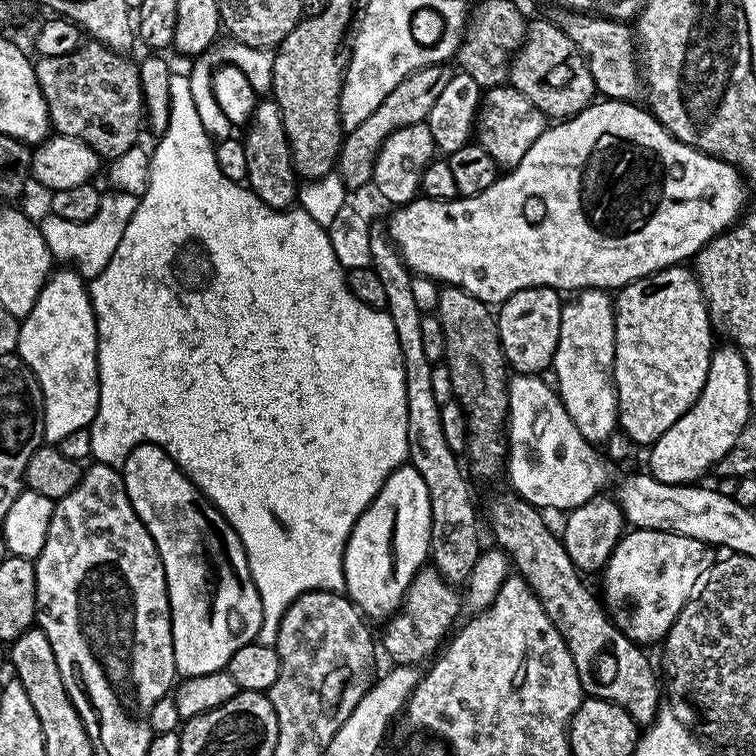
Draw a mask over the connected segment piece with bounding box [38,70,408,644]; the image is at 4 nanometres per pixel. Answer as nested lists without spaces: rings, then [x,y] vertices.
[[[179,70],[173,71],[172,77],[170,78],[168,125],[157,140],[160,141],[156,144],[156,153],[154,150],[150,156],[151,164],[149,166],[148,188],[143,196],[137,197],[128,193],[108,190],[101,195],[98,211],[94,214],[93,218],[90,218],[89,222],[69,222],[66,218],[59,218],[59,216],[51,212],[45,213],[45,217],[43,219],[40,218],[38,222],[40,225],[40,233],[44,237],[48,247],[50,247],[53,259],[74,262],[73,267],[75,271],[79,272],[84,279],[90,280],[88,284],[88,297],[92,299],[92,309],[96,315],[96,337],[98,338],[96,357],[98,358],[98,366],[100,367],[100,401],[98,402],[96,416],[90,425],[90,431],[92,433],[92,437],[90,438],[90,446],[92,447],[91,459],[102,464],[120,466],[123,465],[124,459],[132,453],[132,449],[136,445],[142,443],[156,444],[194,481],[197,488],[203,492],[205,498],[223,514],[226,522],[230,522],[230,526],[238,534],[238,538],[246,550],[250,574],[254,578],[254,586],[258,590],[258,598],[262,602],[262,610],[264,611],[264,619],[262,620],[260,633],[265,643],[272,644],[278,638],[278,626],[282,622],[282,614],[286,614],[288,607],[299,596],[307,592],[343,593],[345,591],[344,551],[346,550],[346,542],[354,530],[354,522],[358,522],[358,518],[366,510],[366,506],[370,506],[370,502],[376,497],[380,487],[383,486],[385,478],[395,468],[401,467],[408,459],[408,443],[406,442],[406,374],[402,366],[402,354],[398,346],[398,334],[394,332],[394,322],[388,316],[387,311],[372,308],[370,305],[359,301],[348,288],[345,269],[340,267],[338,258],[334,256],[334,249],[330,246],[330,238],[328,237],[328,230],[326,228],[322,227],[318,222],[314,222],[314,218],[310,218],[310,214],[306,214],[298,206],[283,210],[266,206],[266,202],[262,202],[262,198],[258,198],[253,194],[251,188],[245,186],[243,183],[226,178],[226,174],[222,174],[222,170],[218,170],[216,144],[214,143],[213,137],[208,135],[208,131],[202,126],[202,122],[198,118],[198,110],[194,107],[194,98],[190,94],[188,76],[185,73],[180,73]]]

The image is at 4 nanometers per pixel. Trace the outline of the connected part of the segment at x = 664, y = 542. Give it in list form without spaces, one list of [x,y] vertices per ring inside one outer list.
[[[645,528],[625,531],[602,569],[603,603],[609,609],[629,607],[622,630],[635,644],[663,641],[712,567],[712,552],[709,545],[682,534]]]

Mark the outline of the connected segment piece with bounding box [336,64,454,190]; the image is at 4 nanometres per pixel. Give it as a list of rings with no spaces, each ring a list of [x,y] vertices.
[[[431,64],[425,68],[419,68],[417,72],[412,72],[406,78],[402,78],[402,82],[390,94],[386,94],[386,98],[382,100],[378,109],[374,110],[374,113],[370,114],[361,126],[347,131],[341,141],[336,170],[349,190],[356,190],[371,183],[377,150],[390,133],[396,129],[427,121],[434,102],[442,95],[442,89],[450,83],[452,75],[454,75],[453,69],[448,64]]]

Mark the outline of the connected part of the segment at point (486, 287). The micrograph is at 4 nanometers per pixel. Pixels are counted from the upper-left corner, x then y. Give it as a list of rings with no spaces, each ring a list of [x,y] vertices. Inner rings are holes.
[[[597,99],[580,111],[577,116],[567,117],[551,126],[545,127],[543,134],[526,150],[522,162],[516,168],[509,168],[482,194],[460,196],[454,200],[429,200],[417,198],[408,204],[401,204],[389,220],[386,220],[388,235],[396,244],[404,263],[415,275],[428,276],[444,286],[466,290],[483,304],[499,306],[509,300],[518,290],[527,288],[555,288],[564,294],[575,294],[585,288],[603,288],[619,290],[643,276],[654,274],[663,268],[683,265],[691,261],[715,236],[728,231],[737,223],[738,217],[745,211],[744,192],[746,181],[733,164],[720,160],[716,156],[707,156],[696,148],[678,142],[660,125],[647,107],[626,100]]]

